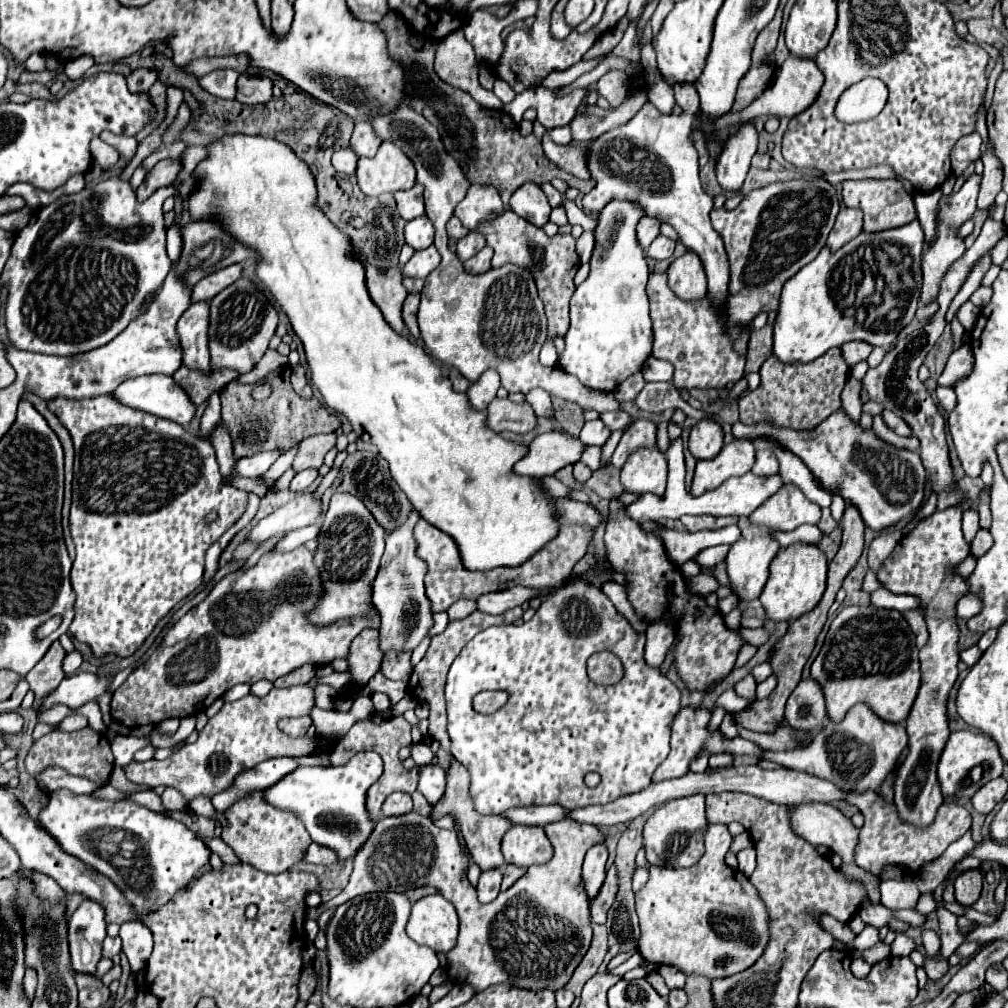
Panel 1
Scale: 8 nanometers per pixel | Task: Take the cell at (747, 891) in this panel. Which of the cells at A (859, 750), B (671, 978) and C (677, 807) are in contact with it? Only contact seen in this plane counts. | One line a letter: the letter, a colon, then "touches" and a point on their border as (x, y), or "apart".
A: apart
B: touches (675, 968)
C: touches (676, 868)

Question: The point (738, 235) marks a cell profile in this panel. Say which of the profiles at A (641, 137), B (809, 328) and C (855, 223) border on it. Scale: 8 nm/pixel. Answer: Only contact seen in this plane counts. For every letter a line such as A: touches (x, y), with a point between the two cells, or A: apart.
A: touches (726, 255)
B: touches (795, 274)
C: touches (832, 226)

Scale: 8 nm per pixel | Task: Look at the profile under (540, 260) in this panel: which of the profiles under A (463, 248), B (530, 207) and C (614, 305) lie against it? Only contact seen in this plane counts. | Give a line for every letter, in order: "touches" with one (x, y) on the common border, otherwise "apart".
A: touches (482, 236)
B: touches (523, 218)
C: touches (568, 311)

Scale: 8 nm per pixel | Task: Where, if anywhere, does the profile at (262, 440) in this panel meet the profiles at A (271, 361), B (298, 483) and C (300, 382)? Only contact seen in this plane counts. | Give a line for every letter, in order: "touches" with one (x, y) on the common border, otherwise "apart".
A: touches (271, 372)
B: apart
C: touches (294, 390)

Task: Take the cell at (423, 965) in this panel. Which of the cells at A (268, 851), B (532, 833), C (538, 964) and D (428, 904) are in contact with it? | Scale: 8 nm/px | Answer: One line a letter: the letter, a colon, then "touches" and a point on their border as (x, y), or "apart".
A: apart
B: apart
C: touches (368, 893)
D: touches (411, 938)

